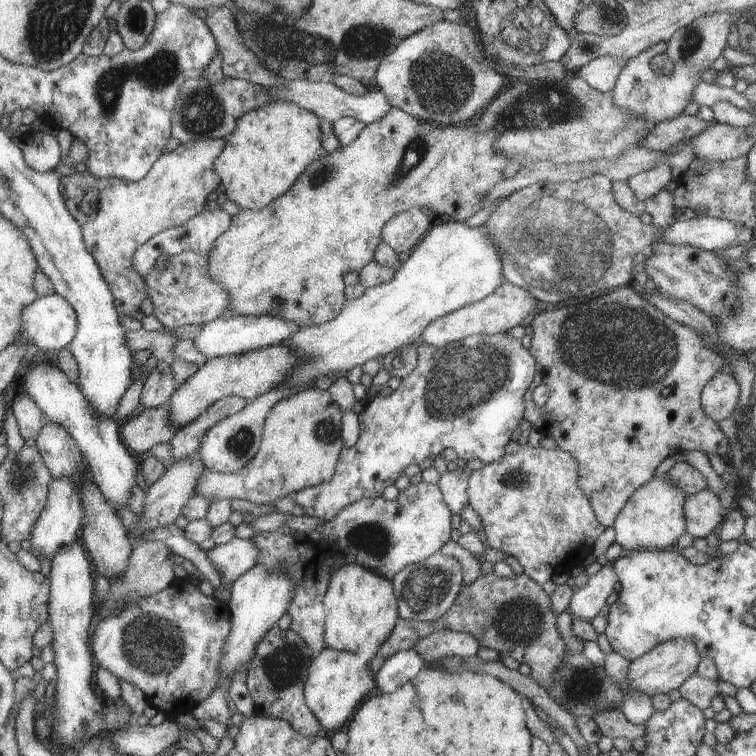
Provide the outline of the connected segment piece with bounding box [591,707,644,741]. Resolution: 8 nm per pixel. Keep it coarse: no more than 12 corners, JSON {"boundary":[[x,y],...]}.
{"boundary":[[617,707],[597,711],[603,736],[644,739],[644,724],[631,724]]}

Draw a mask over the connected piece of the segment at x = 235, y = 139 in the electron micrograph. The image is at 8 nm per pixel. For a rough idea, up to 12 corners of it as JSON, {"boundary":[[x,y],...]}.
{"boundary":[[275,101],[236,121],[215,163],[259,210],[325,153],[321,119]]}

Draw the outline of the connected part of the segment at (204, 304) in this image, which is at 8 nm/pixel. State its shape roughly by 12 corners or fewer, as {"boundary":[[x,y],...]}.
{"boundary":[[168,255],[146,276],[152,318],[169,329],[226,315],[208,256]]}

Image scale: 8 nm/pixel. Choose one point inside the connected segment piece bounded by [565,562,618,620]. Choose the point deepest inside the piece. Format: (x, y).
(585, 602)

